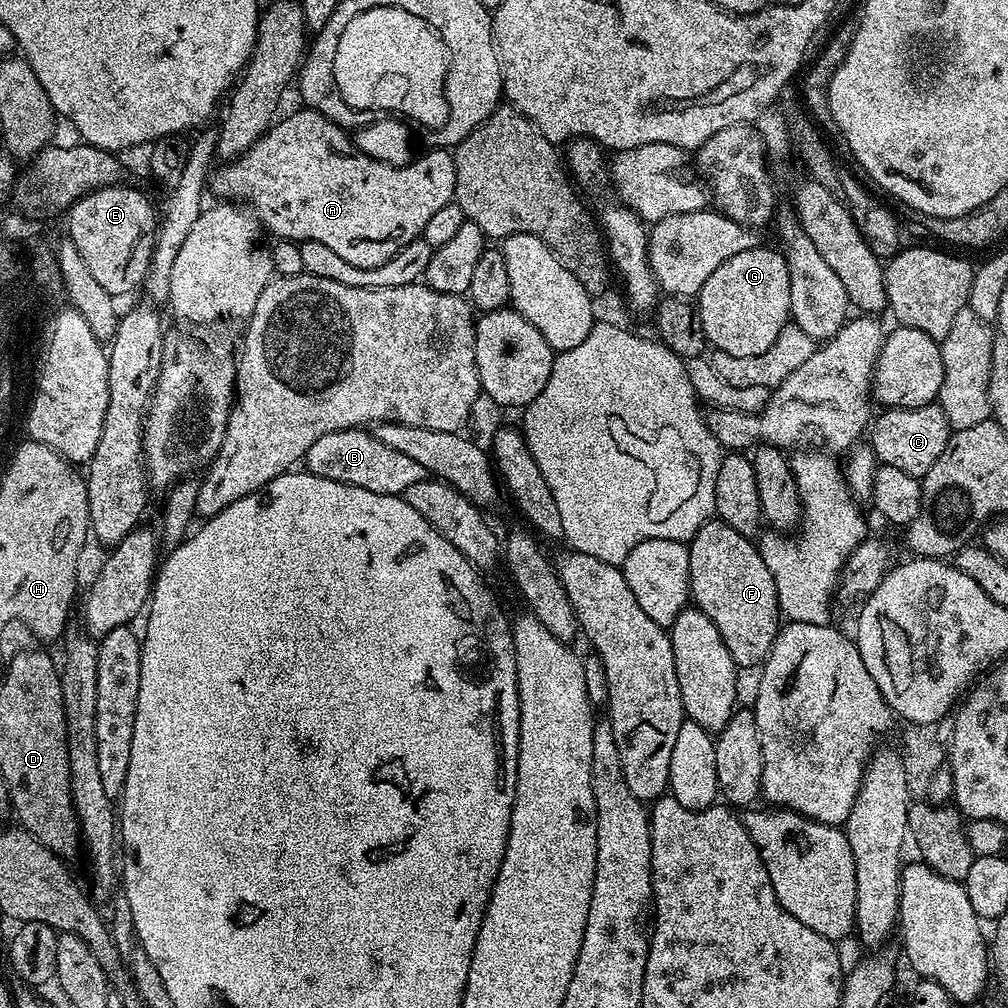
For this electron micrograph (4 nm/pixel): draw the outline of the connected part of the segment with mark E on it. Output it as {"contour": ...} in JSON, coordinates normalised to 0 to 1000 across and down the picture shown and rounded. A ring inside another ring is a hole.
{"contour":[[[116,181],[107,187],[95,187],[79,195],[65,210],[66,237],[77,246],[94,279],[114,296],[142,283],[157,229],[157,210],[151,207],[150,200],[137,188],[121,184]]]}

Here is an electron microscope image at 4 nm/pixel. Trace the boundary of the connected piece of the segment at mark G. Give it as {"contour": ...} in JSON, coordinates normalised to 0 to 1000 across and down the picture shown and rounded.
{"contour":[[[767,246],[736,248],[736,252],[720,256],[700,276],[692,295],[692,309],[699,338],[709,348],[728,351],[728,355],[760,351],[768,343],[768,335],[784,320],[784,272],[777,249]]]}

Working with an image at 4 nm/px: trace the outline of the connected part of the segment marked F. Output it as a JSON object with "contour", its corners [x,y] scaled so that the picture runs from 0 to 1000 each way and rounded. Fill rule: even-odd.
{"contour":[[[713,514],[697,520],[682,543],[685,591],[689,602],[712,621],[731,664],[757,660],[776,622],[776,608],[768,573],[756,558],[753,543]]]}

